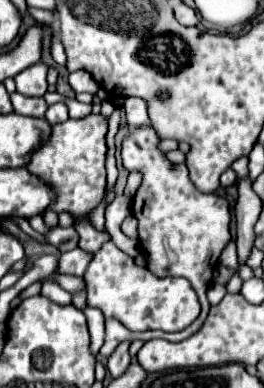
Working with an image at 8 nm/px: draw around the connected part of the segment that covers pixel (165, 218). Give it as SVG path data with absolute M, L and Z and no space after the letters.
M130 132L122 142L122 164L128 172L140 172L142 174L142 184L132 198L132 214L138 220L138 232L140 232L140 246L144 252L148 252L150 258L150 270L156 276L180 276L186 278L192 288L196 290L202 312L192 322L188 328L166 334L160 330L152 332L128 332L118 320L108 320L106 322L106 338L104 346L100 348L104 358L110 358L112 352L116 350L118 344L124 340L134 342L135 340L152 340L154 338L166 338L166 340L184 340L192 332L196 332L210 310L206 290L212 284L214 268L218 266L218 256L224 250L224 246L230 242L230 210L228 210L228 200L218 196L218 194L204 194L200 192L190 176L188 168L182 166L172 166L170 160L166 158L166 152L160 150L160 140L130 140Z

